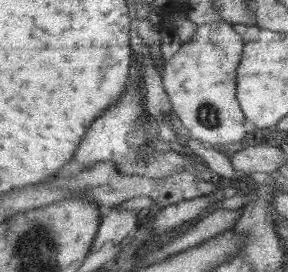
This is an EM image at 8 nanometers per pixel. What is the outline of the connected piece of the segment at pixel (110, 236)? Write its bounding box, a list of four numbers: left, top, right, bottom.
[89,207,138,253]

